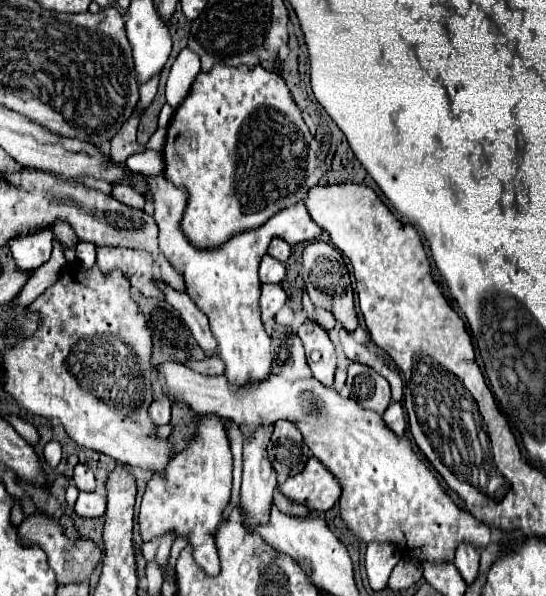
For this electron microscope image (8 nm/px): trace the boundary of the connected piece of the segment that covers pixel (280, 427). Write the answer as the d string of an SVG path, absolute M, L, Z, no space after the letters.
M275 421L267 447L269 461L279 475L295 475L303 469L303 437L291 421Z

